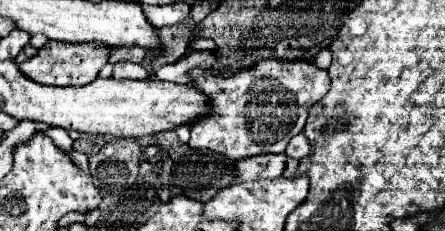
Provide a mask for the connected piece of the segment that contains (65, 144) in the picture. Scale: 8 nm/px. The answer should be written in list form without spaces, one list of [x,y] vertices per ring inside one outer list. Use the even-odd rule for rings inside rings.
[[[49,128],[49,130],[47,130],[47,136],[49,136],[63,152],[71,152],[73,140],[69,138],[69,134],[67,134],[63,128]]]

